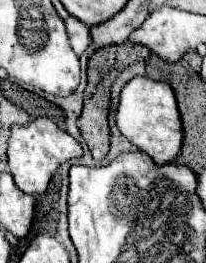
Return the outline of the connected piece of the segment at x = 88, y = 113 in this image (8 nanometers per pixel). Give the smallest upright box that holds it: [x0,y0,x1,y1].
[77,43,151,161]

